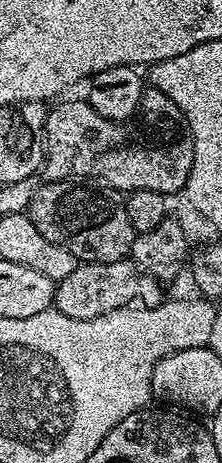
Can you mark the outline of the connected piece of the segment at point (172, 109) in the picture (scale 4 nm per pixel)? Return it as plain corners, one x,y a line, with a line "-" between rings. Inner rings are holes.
152,87
146,88
136,115
124,123
103,119
103,115
99,115
89,107
88,100
65,100
58,100
54,104
58,105
54,109
50,108
45,114
43,173
46,173
44,176
48,180
92,179
125,195
135,191
159,191
172,195
172,193
180,194
184,190
187,179
191,175
193,136
183,111
179,111
179,107
175,107
175,103
171,103
171,99
163,95
163,91

